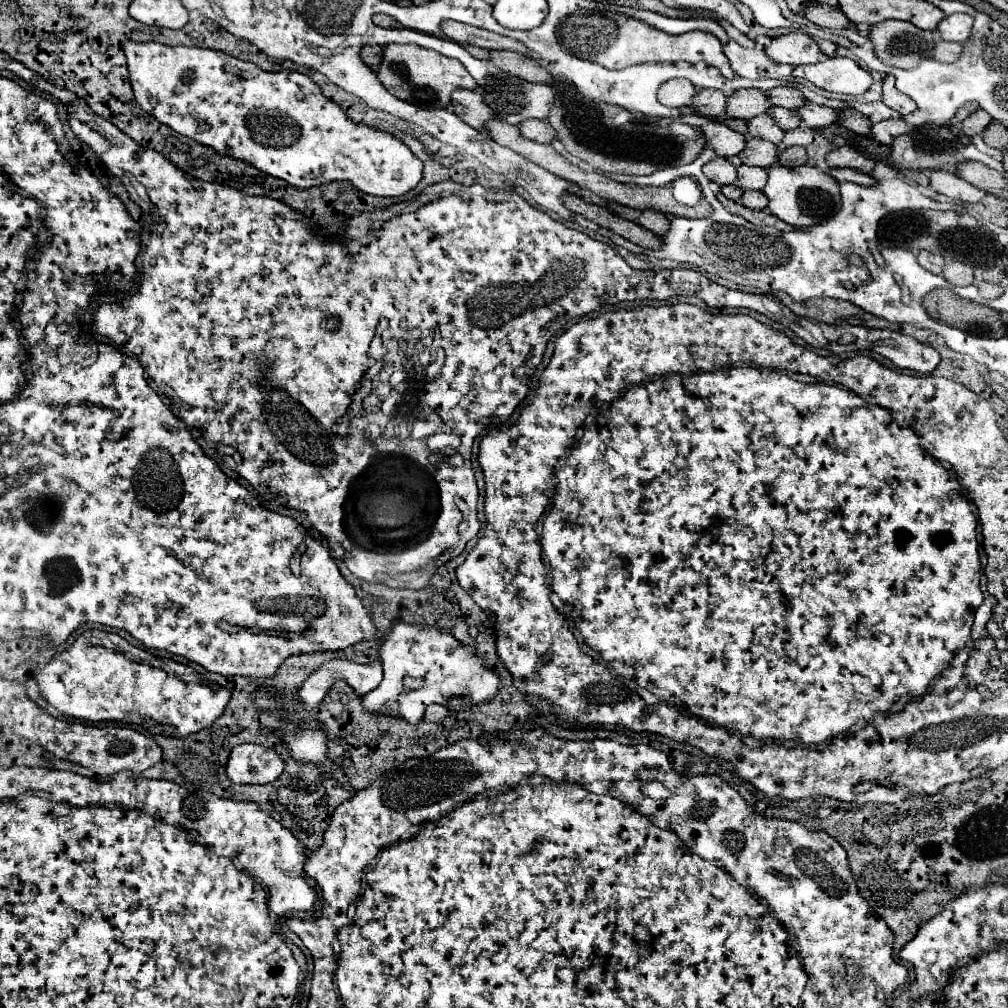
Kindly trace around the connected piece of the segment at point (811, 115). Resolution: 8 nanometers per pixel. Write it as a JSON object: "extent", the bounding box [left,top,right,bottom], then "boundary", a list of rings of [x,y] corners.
{"extent":[798,103,838,127],"boundary":[[[804,103],[798,109],[798,115],[806,127],[828,127],[836,121],[838,113],[830,107],[820,107],[814,103]]]}

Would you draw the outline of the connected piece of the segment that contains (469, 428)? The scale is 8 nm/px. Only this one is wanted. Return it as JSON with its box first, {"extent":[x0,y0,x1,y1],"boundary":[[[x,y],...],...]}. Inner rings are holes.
{"extent":[94,151,940,589],"boundary":[[[156,151],[152,153],[140,153],[140,181],[144,187],[144,195],[138,193],[138,189],[134,183],[126,185],[130,199],[134,203],[138,203],[142,207],[144,215],[160,217],[166,223],[166,229],[162,231],[162,235],[156,233],[158,223],[154,223],[152,227],[152,235],[148,239],[148,247],[144,251],[144,271],[142,271],[142,281],[138,287],[138,293],[132,295],[132,300],[128,300],[128,307],[122,307],[118,303],[114,305],[102,305],[96,311],[94,317],[94,329],[96,333],[112,339],[114,343],[118,343],[122,347],[124,353],[134,355],[142,367],[146,369],[146,373],[150,373],[152,381],[160,387],[160,381],[166,383],[168,387],[172,387],[178,397],[188,403],[192,407],[192,411],[200,417],[194,415],[194,427],[204,431],[204,439],[206,441],[214,441],[214,443],[224,443],[234,447],[244,461],[258,461],[258,463],[280,463],[280,481],[278,483],[266,483],[274,493],[278,491],[280,495],[284,495],[288,499],[288,505],[292,509],[298,509],[302,513],[306,513],[308,523],[318,529],[328,543],[338,543],[344,547],[346,551],[346,565],[354,571],[356,577],[368,581],[368,583],[384,583],[388,587],[398,587],[398,589],[422,589],[426,585],[426,581],[432,577],[432,571],[436,571],[440,557],[452,549],[458,543],[458,525],[464,519],[464,511],[460,509],[460,503],[464,501],[468,505],[468,511],[472,513],[472,519],[476,519],[476,499],[478,499],[478,487],[476,487],[476,479],[474,479],[474,469],[470,465],[470,447],[472,441],[482,433],[482,429],[486,427],[486,419],[508,419],[514,409],[518,407],[518,403],[528,395],[528,383],[530,383],[530,375],[536,371],[536,367],[542,361],[542,355],[546,351],[546,345],[550,341],[550,337],[554,333],[558,333],[570,319],[580,319],[582,315],[588,315],[596,309],[600,309],[602,305],[616,305],[620,301],[642,301],[642,299],[668,299],[674,295],[696,295],[700,297],[708,307],[712,309],[750,309],[750,311],[758,311],[762,315],[766,315],[768,319],[780,321],[782,325],[788,325],[800,339],[804,339],[808,345],[812,347],[822,347],[828,349],[832,353],[846,353],[846,351],[876,351],[882,357],[890,359],[896,367],[900,369],[912,369],[918,373],[932,373],[938,363],[940,363],[940,355],[934,347],[916,341],[914,337],[902,335],[898,331],[890,331],[890,329],[868,329],[868,327],[852,327],[852,325],[826,325],[826,323],[812,323],[806,321],[798,315],[794,315],[786,305],[782,305],[782,301],[778,301],[772,295],[752,295],[752,293],[744,293],[744,291],[734,291],[734,289],[726,289],[710,279],[706,279],[702,273],[692,271],[692,269],[664,269],[664,271],[638,271],[632,269],[610,245],[602,243],[602,241],[594,241],[592,237],[588,237],[586,233],[578,231],[578,229],[570,229],[558,221],[554,221],[548,213],[542,213],[538,209],[534,209],[528,201],[524,201],[518,193],[514,191],[506,191],[506,199],[504,201],[496,201],[494,191],[484,189],[482,185],[472,185],[472,187],[464,187],[453,181],[442,181],[444,183],[444,197],[438,197],[436,193],[436,185],[429,185],[421,192],[414,200],[414,211],[406,213],[406,215],[396,215],[392,221],[378,221],[378,229],[374,223],[370,223],[366,235],[362,235],[362,221],[360,215],[352,217],[348,227],[346,227],[346,235],[342,237],[342,241],[332,241],[332,243],[324,243],[322,239],[318,239],[312,223],[302,217],[296,215],[294,209],[290,209],[288,205],[268,199],[268,197],[250,197],[250,195],[242,195],[236,189],[230,187],[222,187],[222,185],[214,185],[214,183],[204,183],[198,179],[188,177],[182,169],[178,169],[176,165],[168,163],[166,159],[162,159],[162,155],[156,155]],[[478,291],[478,303],[470,303],[474,299]],[[380,317],[386,319],[404,319],[408,329],[418,327],[422,331],[422,337],[430,337],[432,339],[432,353],[436,353],[438,349],[444,349],[446,357],[444,357],[444,365],[438,377],[428,379],[426,387],[424,387],[424,395],[422,395],[422,403],[424,405],[424,413],[426,411],[434,411],[440,415],[440,419],[444,421],[444,429],[450,433],[456,433],[460,439],[468,439],[468,459],[460,465],[460,467],[452,467],[444,457],[440,457],[438,461],[434,459],[434,453],[428,449],[426,439],[422,441],[412,441],[406,439],[408,435],[400,435],[400,431],[396,433],[396,423],[390,423],[392,419],[388,419],[382,411],[380,405],[368,405],[364,401],[364,415],[350,419],[350,443],[356,447],[332,447],[332,435],[336,435],[334,431],[334,423],[340,419],[340,415],[346,413],[348,405],[350,405],[350,395],[356,393],[360,389],[360,379],[364,375],[364,371],[370,365],[332,365],[330,359],[322,359],[320,345],[370,345],[372,337],[374,337],[374,329]],[[476,389],[476,395],[472,397],[472,401],[466,401],[464,395]],[[398,443],[396,451],[360,451],[360,449],[368,449],[368,445],[372,445],[372,449],[392,449]]]}

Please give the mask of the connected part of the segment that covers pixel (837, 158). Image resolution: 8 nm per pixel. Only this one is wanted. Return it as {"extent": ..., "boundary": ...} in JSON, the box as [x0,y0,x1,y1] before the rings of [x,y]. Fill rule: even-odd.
{"extent":[826,147,874,173],"boundary":[[[840,147],[834,149],[826,155],[826,163],[828,167],[850,167],[850,169],[858,169],[862,173],[872,173],[874,169],[874,161],[864,157],[862,153],[858,153],[852,147]]]}

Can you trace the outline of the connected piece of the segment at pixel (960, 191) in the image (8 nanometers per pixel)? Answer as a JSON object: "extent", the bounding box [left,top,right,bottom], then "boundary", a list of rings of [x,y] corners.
{"extent":[930,171,984,203],"boundary":[[[930,171],[930,185],[946,195],[952,201],[962,201],[962,203],[978,203],[984,199],[984,191],[980,191],[978,187],[970,185],[968,181],[960,179],[954,173],[948,171]]]}

